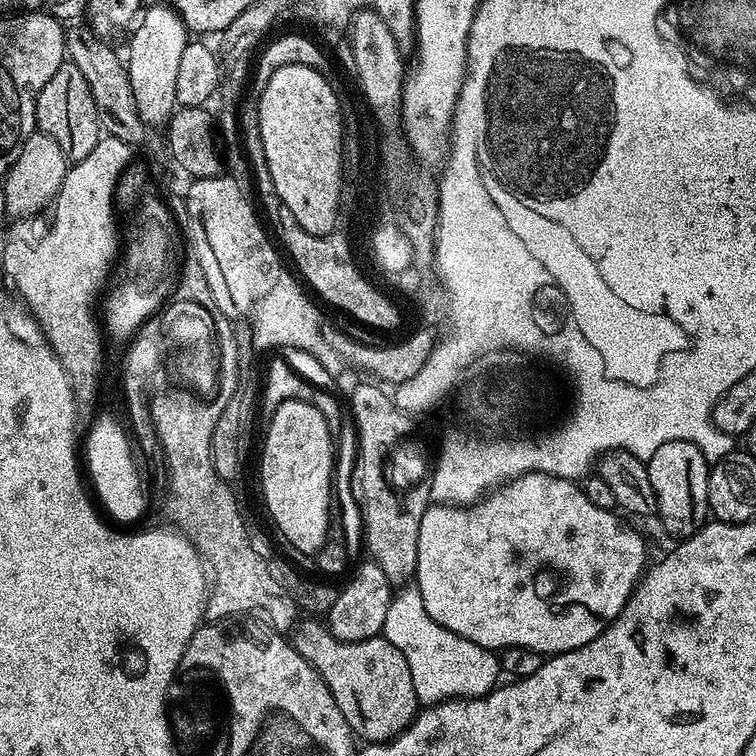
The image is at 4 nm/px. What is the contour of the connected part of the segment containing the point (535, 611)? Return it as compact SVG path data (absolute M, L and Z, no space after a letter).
M531 472L489 491L483 499L471 506L433 503L431 507L419 513L418 566L414 586L422 594L422 606L426 606L426 614L430 614L434 622L446 626L446 630L462 638L470 638L470 642L478 642L478 646L483 648L503 650L514 646L526 646L541 654L559 654L578 650L594 642L594 638L601 636L618 618L618 614L622 614L626 602L635 592L649 563L648 544L640 537L638 529L631 528L624 520L619 520L615 511L607 512L602 510L602 506L594 506L594 502L586 498L584 489L579 483L563 480L557 476Z

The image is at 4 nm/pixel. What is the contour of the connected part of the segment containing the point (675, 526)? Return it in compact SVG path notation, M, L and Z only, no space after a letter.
M665 442L658 446L654 454L646 461L648 473L650 474L650 486L654 486L656 495L656 512L660 520L664 523L664 528L675 538L687 538L699 532L709 519L708 510L708 474L710 471L710 461L704 457L702 450L690 442Z

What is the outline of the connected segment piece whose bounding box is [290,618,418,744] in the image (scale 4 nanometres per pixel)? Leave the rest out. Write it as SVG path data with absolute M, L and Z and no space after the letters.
M304 619L291 629L290 643L314 670L318 670L353 733L359 739L361 736L361 741L383 744L406 731L416 718L418 701L414 694L414 678L410 678L410 666L406 666L402 650L390 646L383 635L362 642L342 642L336 640L319 619Z

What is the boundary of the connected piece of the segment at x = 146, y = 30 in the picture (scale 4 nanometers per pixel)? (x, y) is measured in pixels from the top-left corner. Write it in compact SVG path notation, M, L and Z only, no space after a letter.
M171 3L152 4L143 9L138 23L131 29L132 41L128 44L128 56L126 55L126 67L130 78L130 90L134 90L134 102L136 103L136 114L140 123L145 126L151 124L167 125L169 118L176 111L176 95L178 94L178 66L182 62L182 50L190 43L188 27L184 25L184 19L176 13Z

